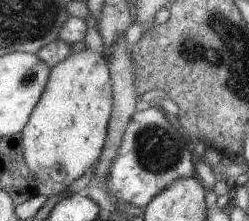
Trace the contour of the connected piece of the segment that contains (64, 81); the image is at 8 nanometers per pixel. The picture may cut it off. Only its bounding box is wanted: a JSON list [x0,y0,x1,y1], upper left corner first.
[20,49,112,197]

